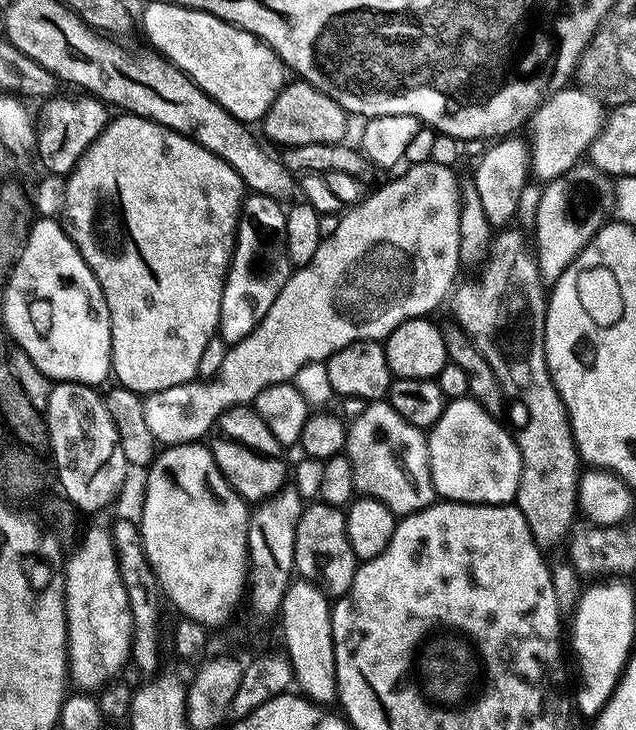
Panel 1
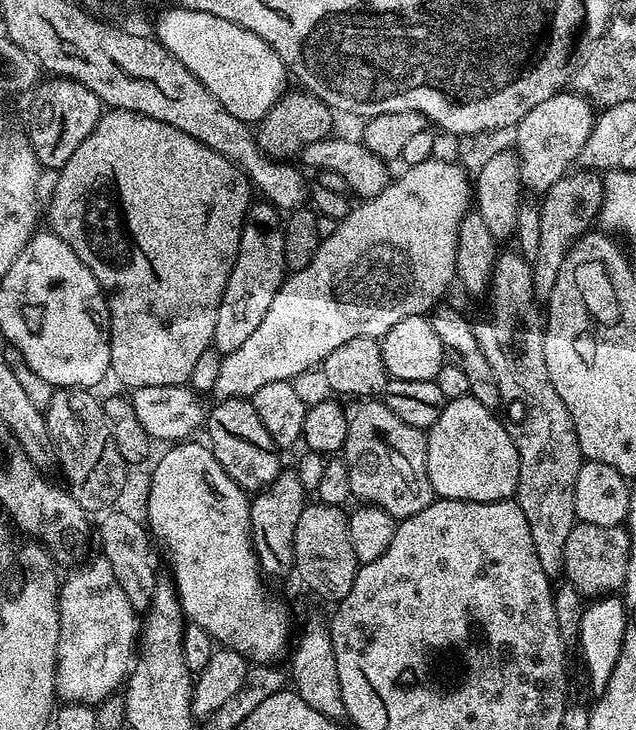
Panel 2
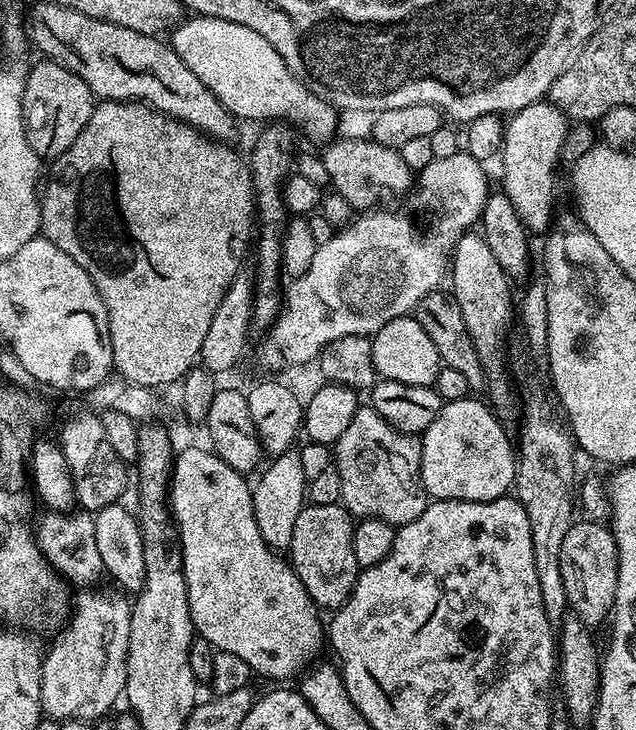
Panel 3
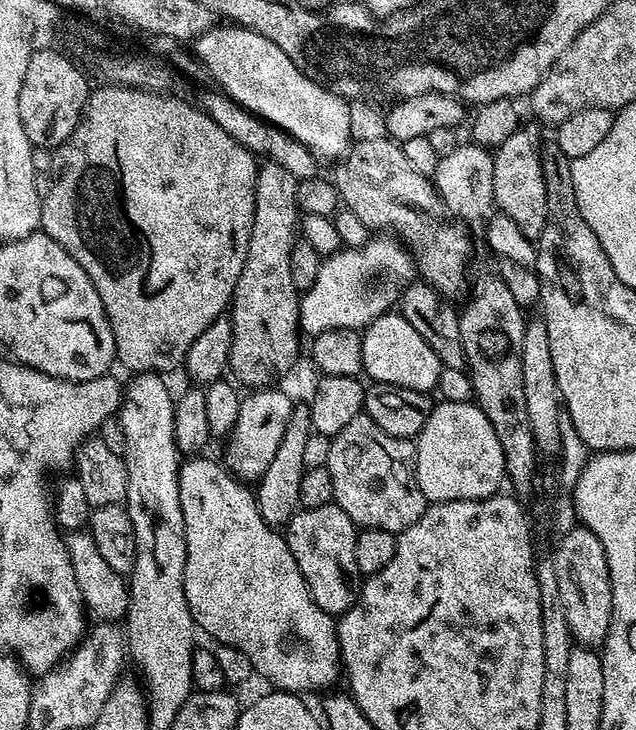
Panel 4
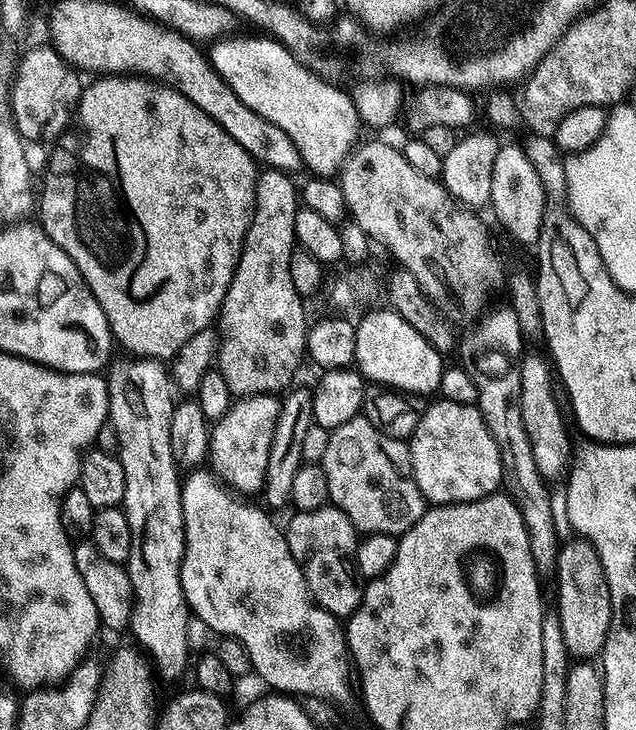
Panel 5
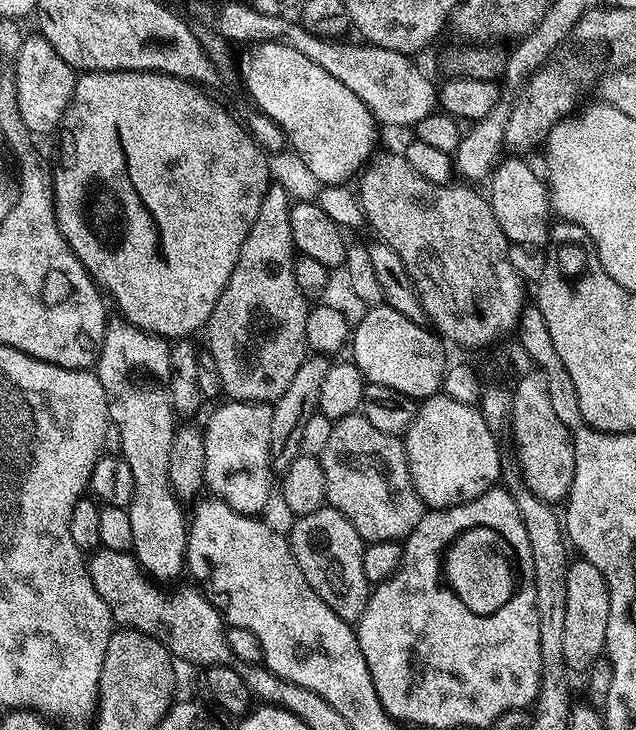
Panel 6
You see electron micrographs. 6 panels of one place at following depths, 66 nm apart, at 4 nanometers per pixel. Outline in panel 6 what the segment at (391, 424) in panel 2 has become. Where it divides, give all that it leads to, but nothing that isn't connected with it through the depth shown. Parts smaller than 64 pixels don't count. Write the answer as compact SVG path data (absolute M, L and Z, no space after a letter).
M357 414L335 421L326 442L326 450L322 450L318 459L326 474L327 507L341 512L346 522L350 522L350 526L354 526L354 530L358 530L360 537L368 544L387 540L403 542L424 517L426 505L416 493L416 487L412 485L408 456L404 452L401 437L382 434L382 430L366 422L364 416Z

